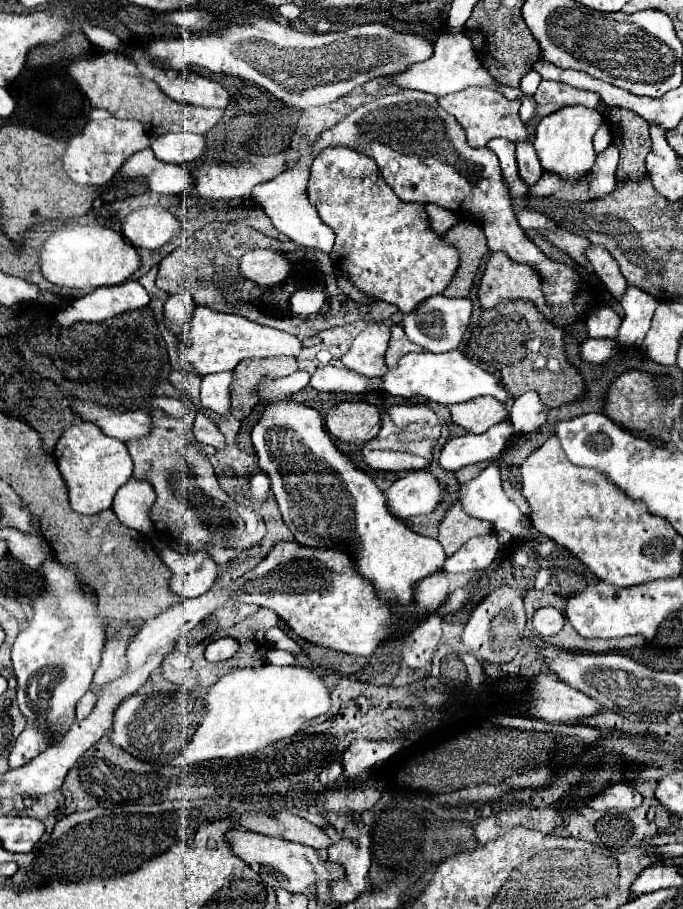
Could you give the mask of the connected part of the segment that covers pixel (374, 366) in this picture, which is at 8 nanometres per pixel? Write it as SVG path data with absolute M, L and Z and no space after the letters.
M369 324L341 356L341 364L363 376L377 376L385 370L385 350L391 338L391 326Z

